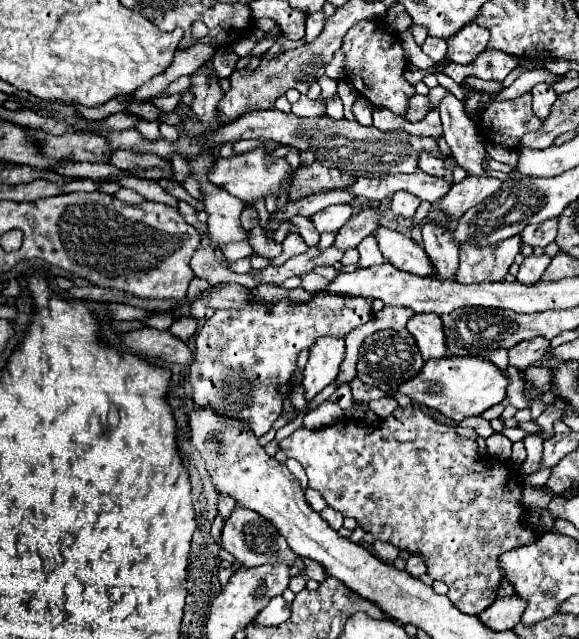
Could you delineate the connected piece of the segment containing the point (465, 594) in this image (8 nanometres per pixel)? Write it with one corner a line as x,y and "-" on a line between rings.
409,404
405,410
403,408
397,408
387,420
379,422
377,426
367,426
363,424
361,420
341,420
333,426
327,426
327,428
319,428
319,430
309,430
309,428
299,428
295,430
291,436
287,436
285,440
281,440
281,450
289,456
289,458
295,458
301,462
301,466
305,468
307,472
307,478
309,478
309,488
313,490
319,490
323,494
323,498
327,500
327,504
335,510
339,510
343,516
351,516
357,520
357,524
373,534
375,540
381,540
381,542
389,542
401,550
409,550
411,554
421,554
427,562
427,574
433,578
433,580
443,580
447,586
449,586
449,596
451,596
451,602
465,614
479,614
483,612
497,596
497,586
499,582
503,580
503,572
499,570
497,566
497,558
499,554
503,554
505,550
511,550
511,548
517,548
517,546
523,546
523,544
529,544
535,540
535,534
531,534
525,526
523,526
523,506
521,506
521,482
517,480
517,472
513,470
511,464
507,462
499,462
499,460
491,460
491,464
487,460
479,460
477,456
477,442
475,440
467,440
467,438
461,438
455,428
451,426
443,426
439,422
435,422
431,416
427,416
425,412
421,412
421,408

